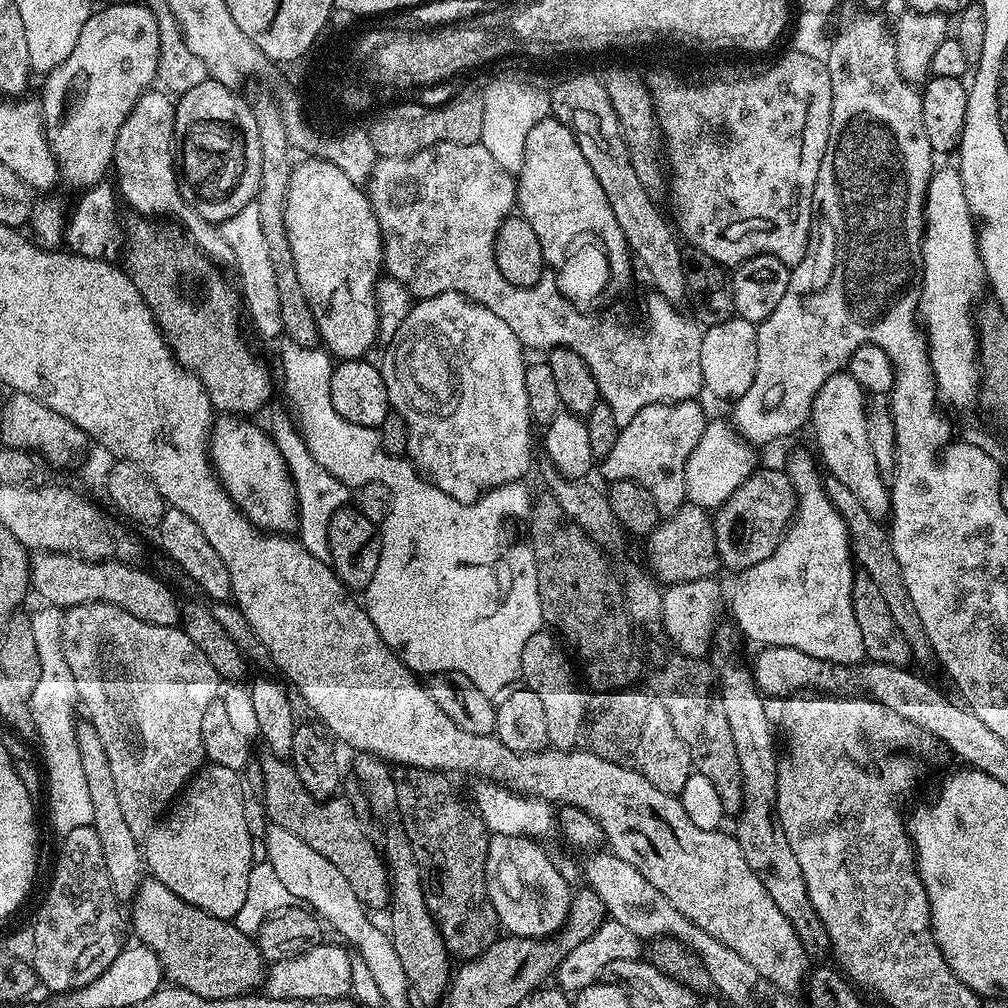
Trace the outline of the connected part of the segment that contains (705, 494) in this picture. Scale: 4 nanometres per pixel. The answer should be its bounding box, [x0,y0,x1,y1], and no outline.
[684,419,757,510]

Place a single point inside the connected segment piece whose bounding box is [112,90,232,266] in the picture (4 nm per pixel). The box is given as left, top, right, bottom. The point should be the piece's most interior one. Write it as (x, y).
(143, 160)

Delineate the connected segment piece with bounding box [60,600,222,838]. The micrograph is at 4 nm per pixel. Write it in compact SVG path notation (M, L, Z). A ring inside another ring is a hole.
M101 600L79 604L63 613L60 645L66 666L74 674L79 703L88 711L87 723L97 731L106 750L123 817L131 833L143 838L205 763L202 714L218 698L220 675L210 666L206 654L190 642L183 627L150 626L150 622L142 622L142 618Z

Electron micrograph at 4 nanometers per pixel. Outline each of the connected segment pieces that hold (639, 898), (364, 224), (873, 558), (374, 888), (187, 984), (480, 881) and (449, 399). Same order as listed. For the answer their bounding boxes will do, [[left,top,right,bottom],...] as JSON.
[[584,851,761,1004],[284,158,384,361],[824,475,936,664],[259,754,389,909],[130,878,266,1000],[396,767,500,960],[378,292,534,504]]

